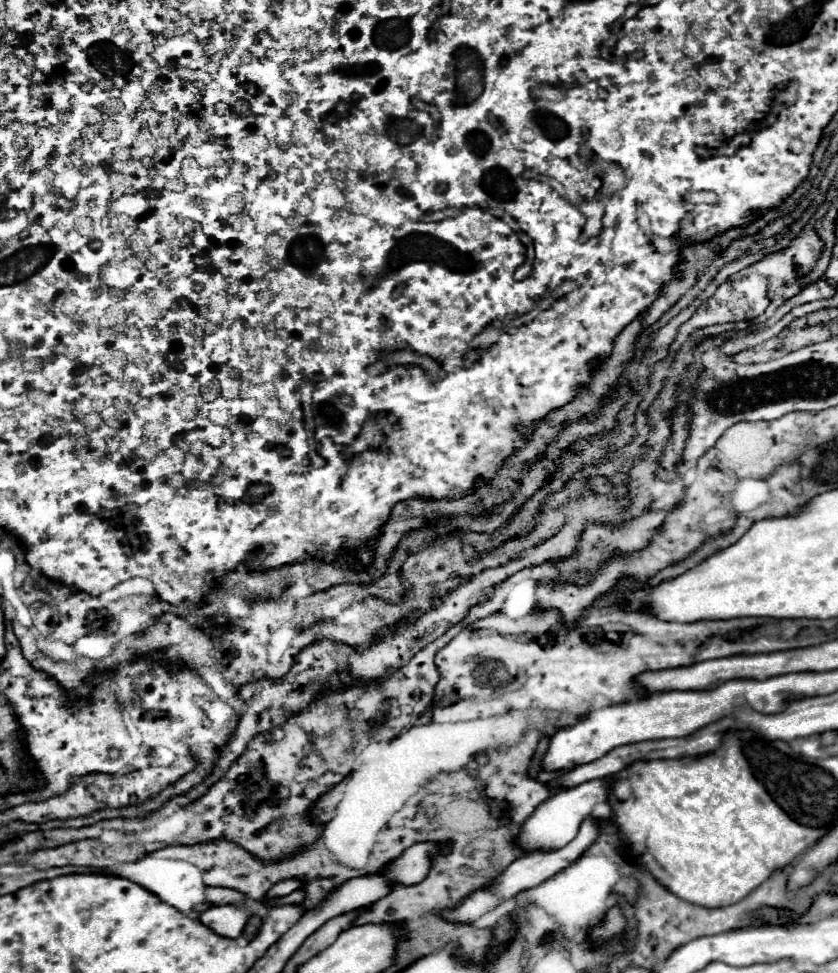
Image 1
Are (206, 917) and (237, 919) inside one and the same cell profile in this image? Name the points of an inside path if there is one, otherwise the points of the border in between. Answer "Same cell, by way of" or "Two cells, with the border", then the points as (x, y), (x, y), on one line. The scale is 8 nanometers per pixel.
Same cell, by way of (221, 917)

